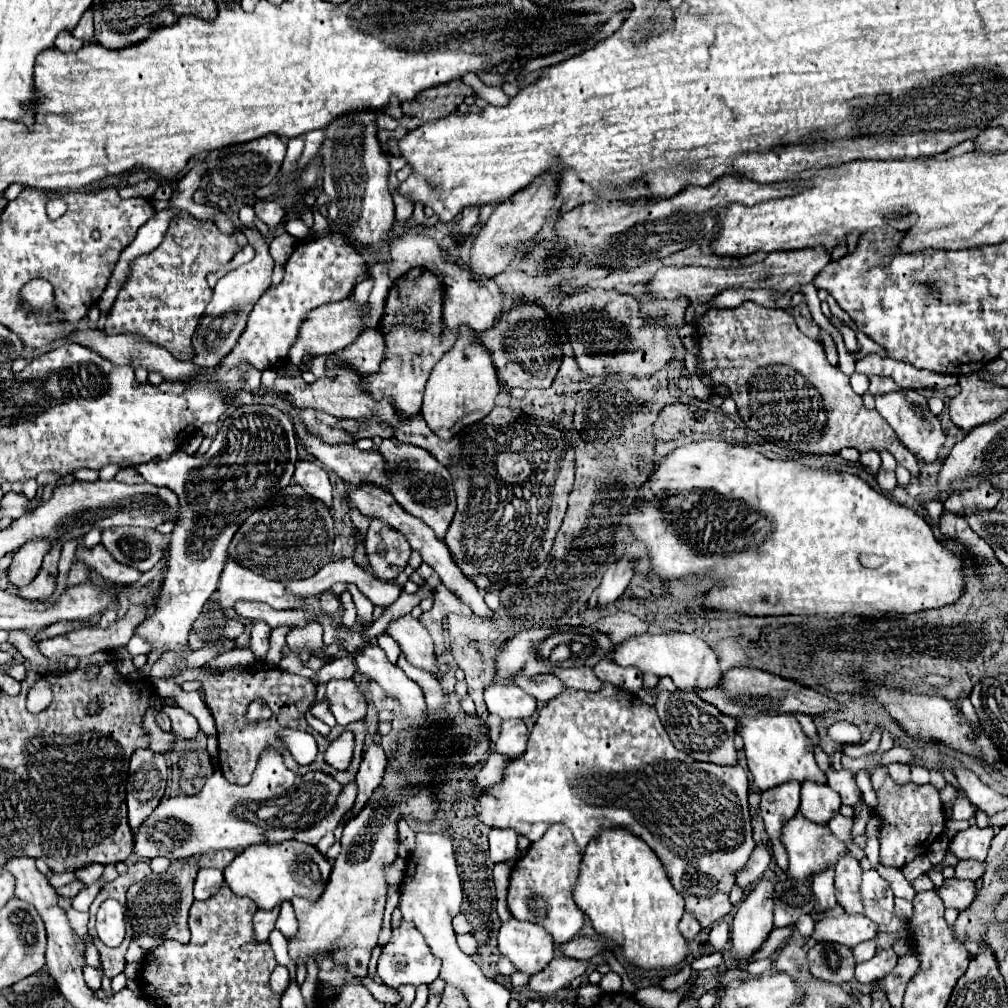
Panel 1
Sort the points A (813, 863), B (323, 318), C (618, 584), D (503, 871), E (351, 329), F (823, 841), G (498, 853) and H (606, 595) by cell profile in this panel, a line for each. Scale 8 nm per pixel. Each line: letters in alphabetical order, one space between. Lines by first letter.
A F
B E
C H
D
G

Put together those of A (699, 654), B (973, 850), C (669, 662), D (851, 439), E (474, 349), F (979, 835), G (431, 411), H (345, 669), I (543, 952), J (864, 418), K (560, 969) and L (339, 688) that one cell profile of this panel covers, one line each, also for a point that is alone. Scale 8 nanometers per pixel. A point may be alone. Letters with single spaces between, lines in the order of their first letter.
A C
B F
D J
E G
H
I
K
L

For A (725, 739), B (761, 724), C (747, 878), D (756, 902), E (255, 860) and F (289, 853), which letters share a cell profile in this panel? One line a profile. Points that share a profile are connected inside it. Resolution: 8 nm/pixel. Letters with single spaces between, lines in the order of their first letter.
A
B
C
D
E F

